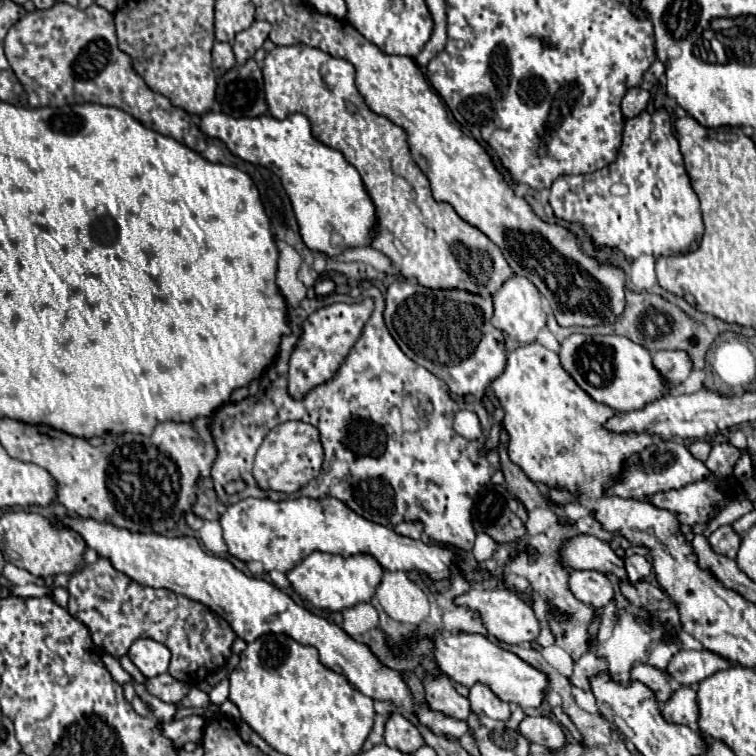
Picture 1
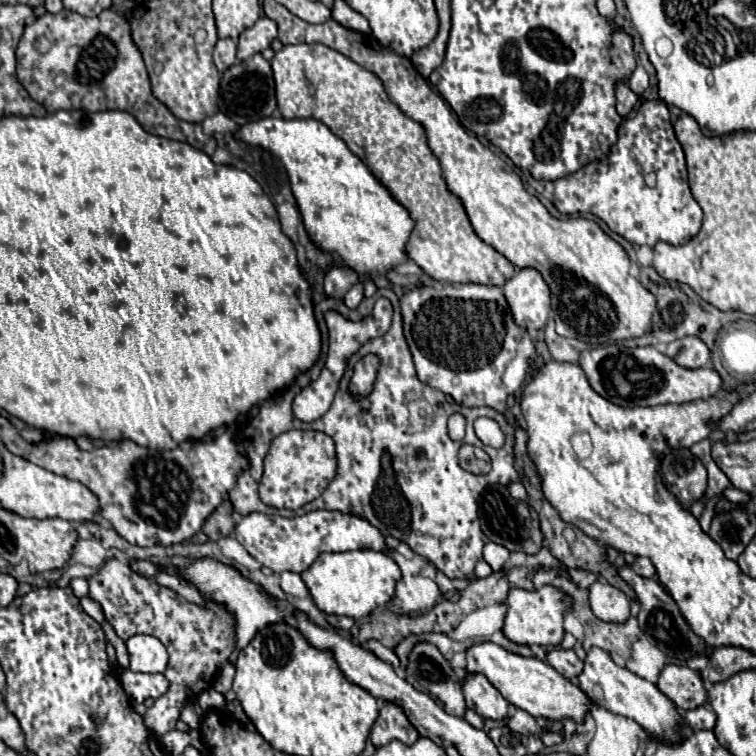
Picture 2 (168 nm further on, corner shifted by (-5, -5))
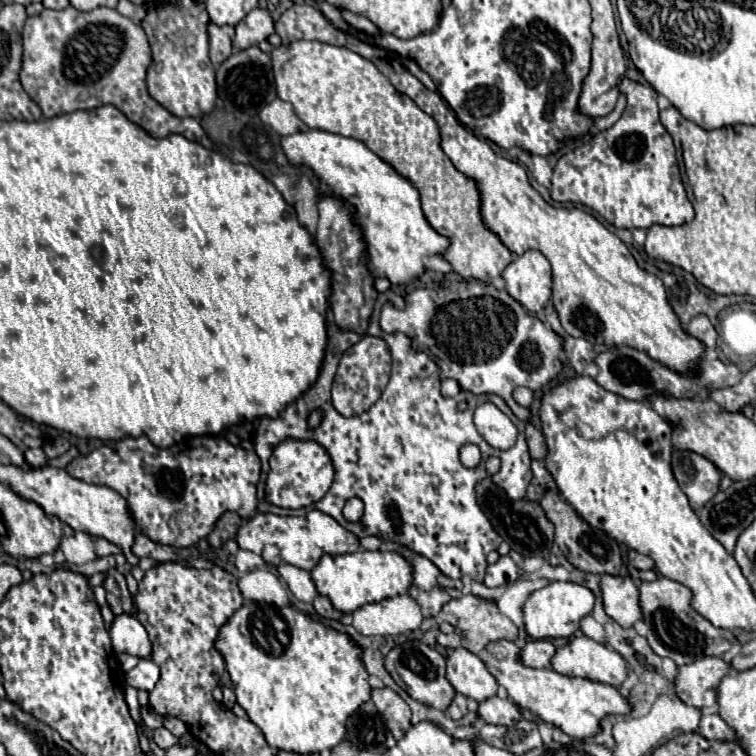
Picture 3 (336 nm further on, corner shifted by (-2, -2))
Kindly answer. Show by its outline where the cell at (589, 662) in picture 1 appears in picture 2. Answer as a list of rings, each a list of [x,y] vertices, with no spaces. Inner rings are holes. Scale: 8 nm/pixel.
[[[554,649],[546,655],[546,661],[566,679],[576,679],[576,675],[580,675],[580,667],[584,667],[584,661],[576,657],[576,653],[572,649],[564,651],[564,649]]]

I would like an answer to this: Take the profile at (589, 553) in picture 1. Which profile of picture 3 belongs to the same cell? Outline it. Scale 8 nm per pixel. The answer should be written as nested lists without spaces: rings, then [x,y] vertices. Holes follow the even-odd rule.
[[[661,576],[655,582],[641,582],[639,590],[643,622],[649,626],[647,642],[657,656],[667,656],[675,660],[677,666],[683,666],[705,656],[723,656],[725,652],[729,652],[729,646],[737,642],[735,632],[715,628],[713,624],[709,624],[709,620],[693,610],[691,592],[687,586]]]

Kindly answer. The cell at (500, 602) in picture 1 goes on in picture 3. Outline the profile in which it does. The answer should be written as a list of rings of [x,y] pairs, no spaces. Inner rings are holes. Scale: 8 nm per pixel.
[[[551,582],[549,586],[535,590],[523,606],[523,620],[531,638],[569,638],[579,630],[581,618],[589,616],[595,606],[595,596],[589,588],[573,582]]]

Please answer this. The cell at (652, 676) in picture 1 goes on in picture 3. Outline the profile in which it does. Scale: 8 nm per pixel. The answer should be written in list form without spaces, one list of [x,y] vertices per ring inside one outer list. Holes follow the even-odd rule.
[[[701,658],[679,668],[675,678],[675,692],[689,706],[715,706],[717,688],[727,674],[733,674],[733,668],[729,668],[729,662],[723,658]]]

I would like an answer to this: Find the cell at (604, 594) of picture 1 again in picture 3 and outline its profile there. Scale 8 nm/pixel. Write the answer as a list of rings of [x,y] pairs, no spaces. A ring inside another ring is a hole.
[[[609,576],[601,580],[603,606],[605,612],[623,628],[631,628],[637,620],[643,618],[639,606],[639,586],[627,576]]]

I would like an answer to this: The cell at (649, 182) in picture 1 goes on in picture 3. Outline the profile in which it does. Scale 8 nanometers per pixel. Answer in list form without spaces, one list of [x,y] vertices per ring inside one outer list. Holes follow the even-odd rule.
[[[629,78],[621,80],[619,90],[627,96],[627,106],[621,118],[611,128],[597,132],[587,142],[581,142],[557,160],[551,180],[551,198],[555,202],[583,204],[601,214],[607,222],[611,222],[617,228],[649,228],[653,224],[679,226],[691,222],[695,212],[681,182],[673,140],[659,122],[657,92],[649,84],[639,84]]]

